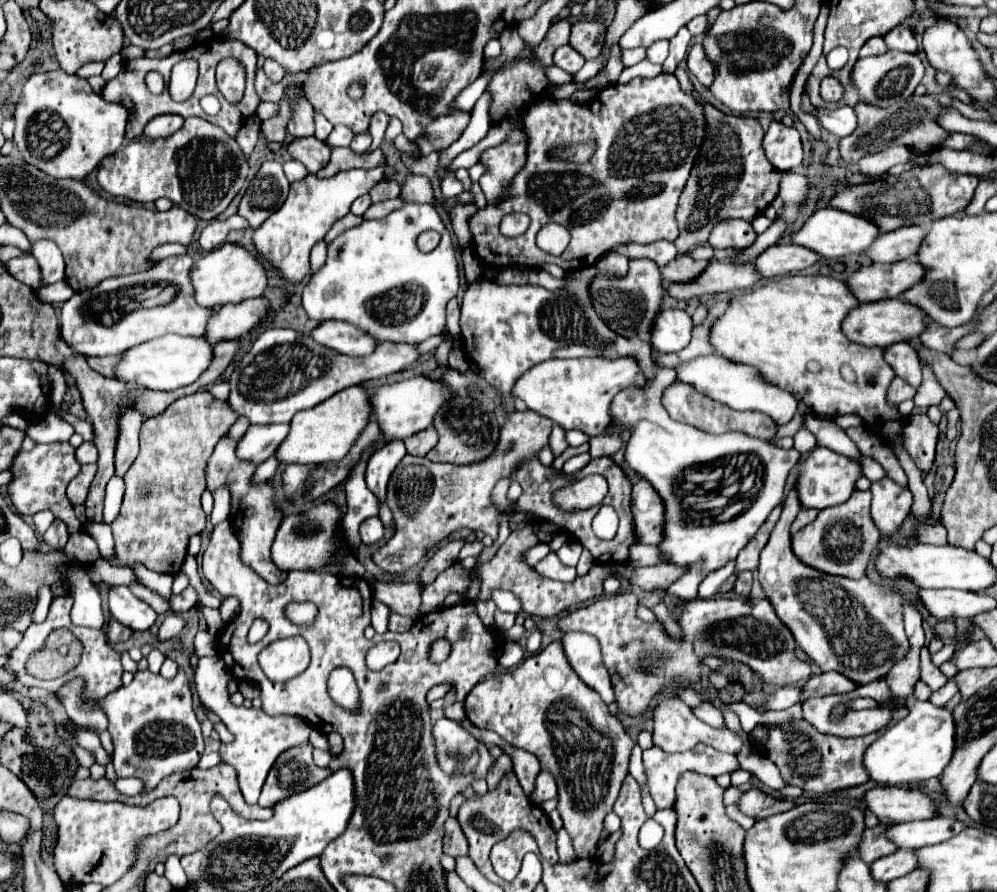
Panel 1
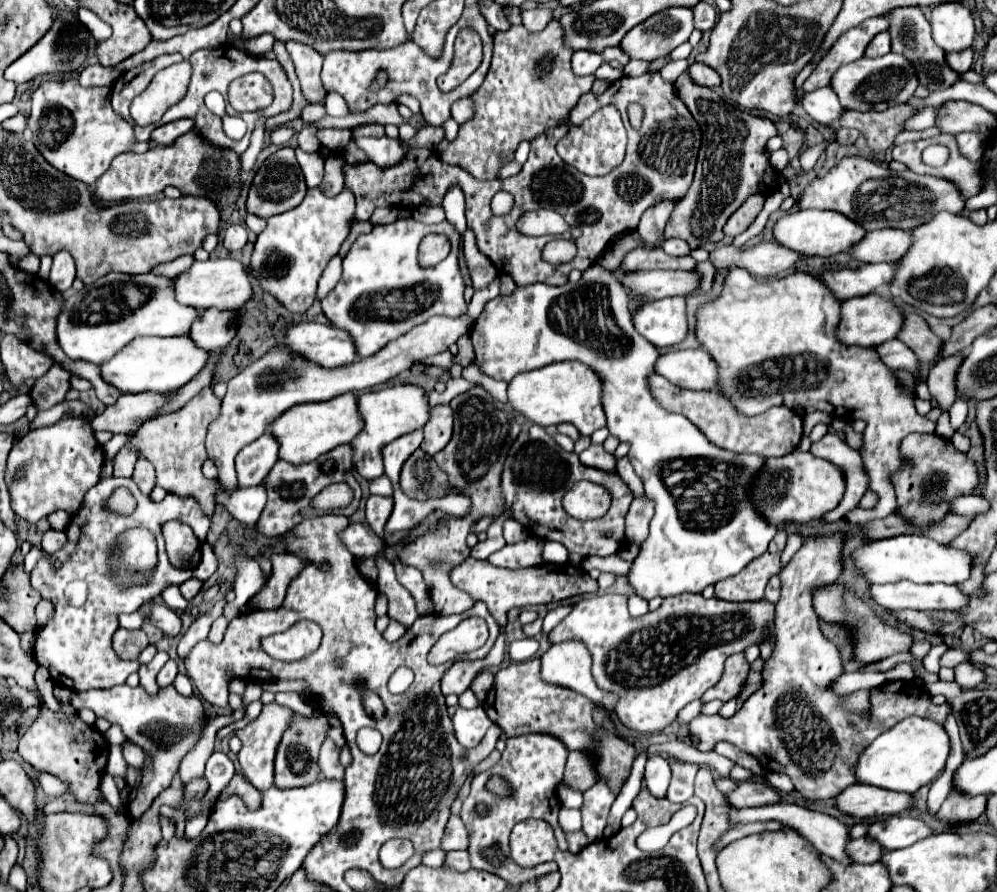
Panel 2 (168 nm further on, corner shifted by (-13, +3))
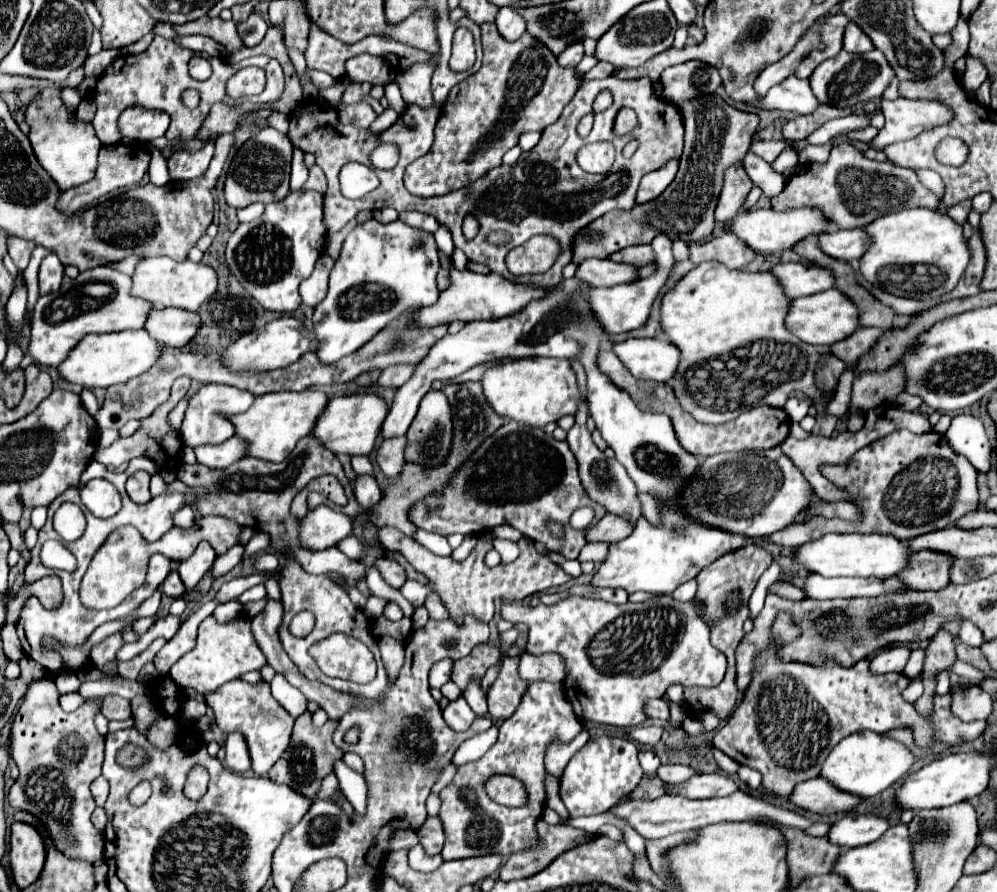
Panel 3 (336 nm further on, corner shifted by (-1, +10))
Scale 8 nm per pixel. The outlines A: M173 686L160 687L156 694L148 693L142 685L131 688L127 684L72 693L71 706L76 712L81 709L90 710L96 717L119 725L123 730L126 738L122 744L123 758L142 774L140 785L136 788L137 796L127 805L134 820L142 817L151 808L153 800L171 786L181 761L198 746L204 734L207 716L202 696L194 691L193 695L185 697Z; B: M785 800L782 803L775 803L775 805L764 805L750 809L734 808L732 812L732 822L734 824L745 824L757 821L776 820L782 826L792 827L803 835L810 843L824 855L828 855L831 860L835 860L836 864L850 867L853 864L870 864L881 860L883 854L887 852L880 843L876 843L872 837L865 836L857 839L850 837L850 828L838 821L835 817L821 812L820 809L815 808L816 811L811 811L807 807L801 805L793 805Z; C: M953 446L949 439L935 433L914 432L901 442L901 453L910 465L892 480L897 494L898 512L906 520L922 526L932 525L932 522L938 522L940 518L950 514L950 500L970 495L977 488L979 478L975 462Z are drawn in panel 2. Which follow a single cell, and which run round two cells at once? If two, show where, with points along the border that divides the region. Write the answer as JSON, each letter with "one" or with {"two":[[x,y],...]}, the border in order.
{"A":{"two":[[126,740],[130,740],[143,753],[145,760],[138,768]]},"B":{"two":[[850,839],[846,851],[854,863]]},"C":"one"}

